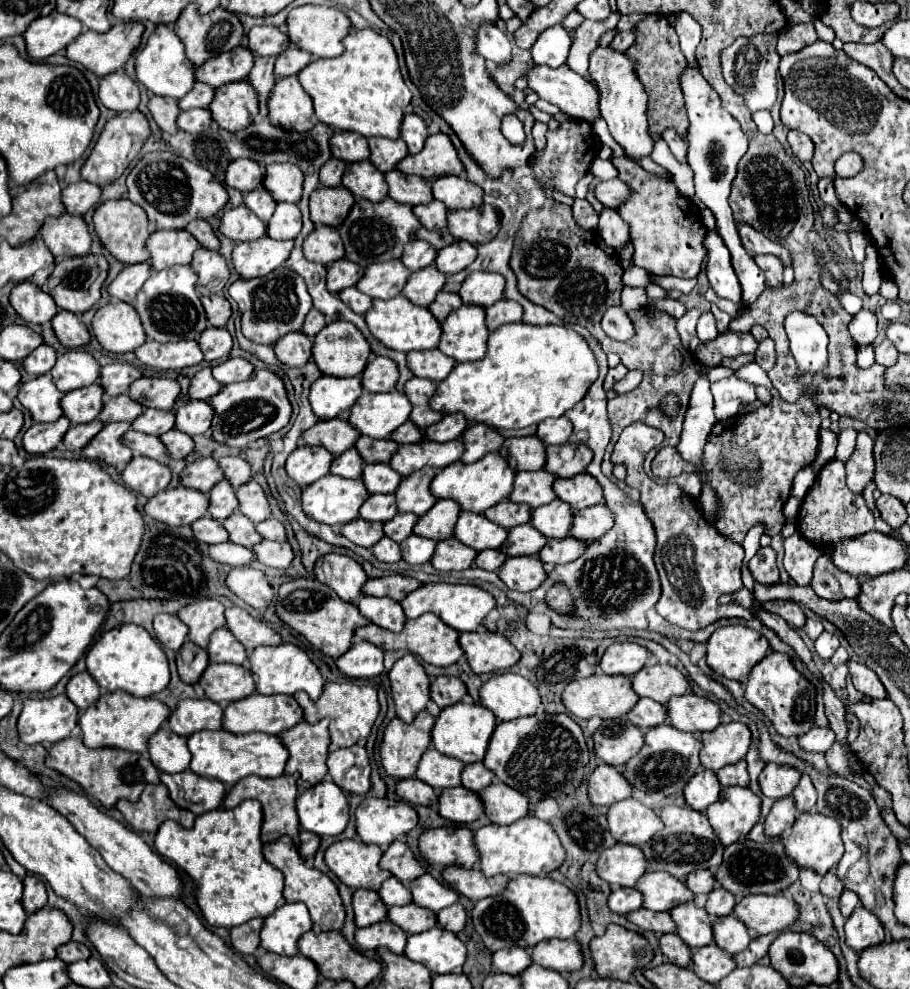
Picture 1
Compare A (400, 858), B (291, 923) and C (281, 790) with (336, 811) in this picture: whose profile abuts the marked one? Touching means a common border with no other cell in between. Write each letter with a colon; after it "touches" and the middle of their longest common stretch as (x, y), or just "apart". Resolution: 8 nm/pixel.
A: apart
B: apart
C: touches (296, 811)

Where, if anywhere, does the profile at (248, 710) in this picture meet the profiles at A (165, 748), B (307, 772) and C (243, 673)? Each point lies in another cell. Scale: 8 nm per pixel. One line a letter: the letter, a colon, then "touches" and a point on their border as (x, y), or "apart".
A: apart
B: touches (290, 727)
C: touches (240, 699)

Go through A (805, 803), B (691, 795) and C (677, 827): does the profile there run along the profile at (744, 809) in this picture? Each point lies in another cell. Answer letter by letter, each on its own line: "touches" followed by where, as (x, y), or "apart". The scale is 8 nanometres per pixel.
A: apart
B: touches (715, 801)
C: touches (714, 830)

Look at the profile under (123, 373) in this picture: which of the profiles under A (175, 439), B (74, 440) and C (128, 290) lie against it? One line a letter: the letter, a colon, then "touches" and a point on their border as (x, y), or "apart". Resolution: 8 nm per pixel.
A: apart
B: apart
C: apart

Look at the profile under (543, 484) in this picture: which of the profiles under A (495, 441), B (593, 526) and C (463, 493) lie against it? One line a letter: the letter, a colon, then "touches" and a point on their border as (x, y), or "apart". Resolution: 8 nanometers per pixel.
A: apart
B: apart
C: touches (513, 485)

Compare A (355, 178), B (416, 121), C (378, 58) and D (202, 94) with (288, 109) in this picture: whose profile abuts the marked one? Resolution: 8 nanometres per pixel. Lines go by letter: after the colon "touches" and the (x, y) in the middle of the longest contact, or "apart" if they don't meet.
A: apart
B: apart
C: touches (308, 95)
D: apart

